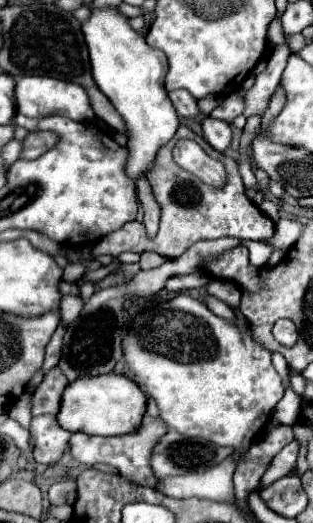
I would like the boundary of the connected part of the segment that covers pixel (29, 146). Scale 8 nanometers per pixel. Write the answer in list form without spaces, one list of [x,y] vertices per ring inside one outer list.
[[[38,131],[38,133],[30,133],[24,139],[24,153],[22,159],[36,159],[40,155],[44,155],[48,149],[52,149],[58,143],[58,135],[52,131]]]

